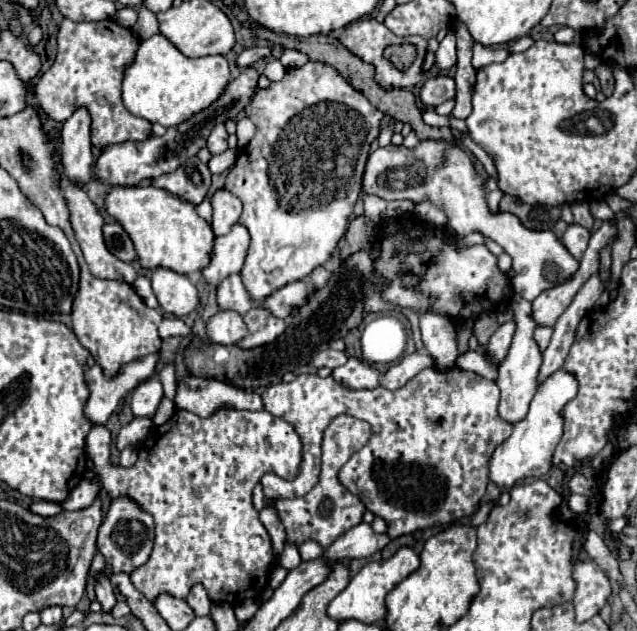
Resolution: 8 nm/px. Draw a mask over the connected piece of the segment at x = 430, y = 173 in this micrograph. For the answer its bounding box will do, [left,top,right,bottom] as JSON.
[363,143,579,301]

